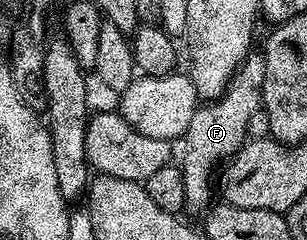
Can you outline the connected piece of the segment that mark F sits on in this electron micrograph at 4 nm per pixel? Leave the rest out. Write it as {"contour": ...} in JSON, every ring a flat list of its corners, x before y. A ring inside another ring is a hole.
{"contour":[[252,52,239,65,238,72,229,80,223,95,210,104,200,105,193,120,189,120,185,135,187,151,183,154,181,169,185,180,187,206,190,209,203,212,212,205,213,175,220,169,221,164,226,163,227,159,233,157,243,147,244,142,248,141,249,116,253,116,253,112,262,107,264,84,265,60,262,53]]}

